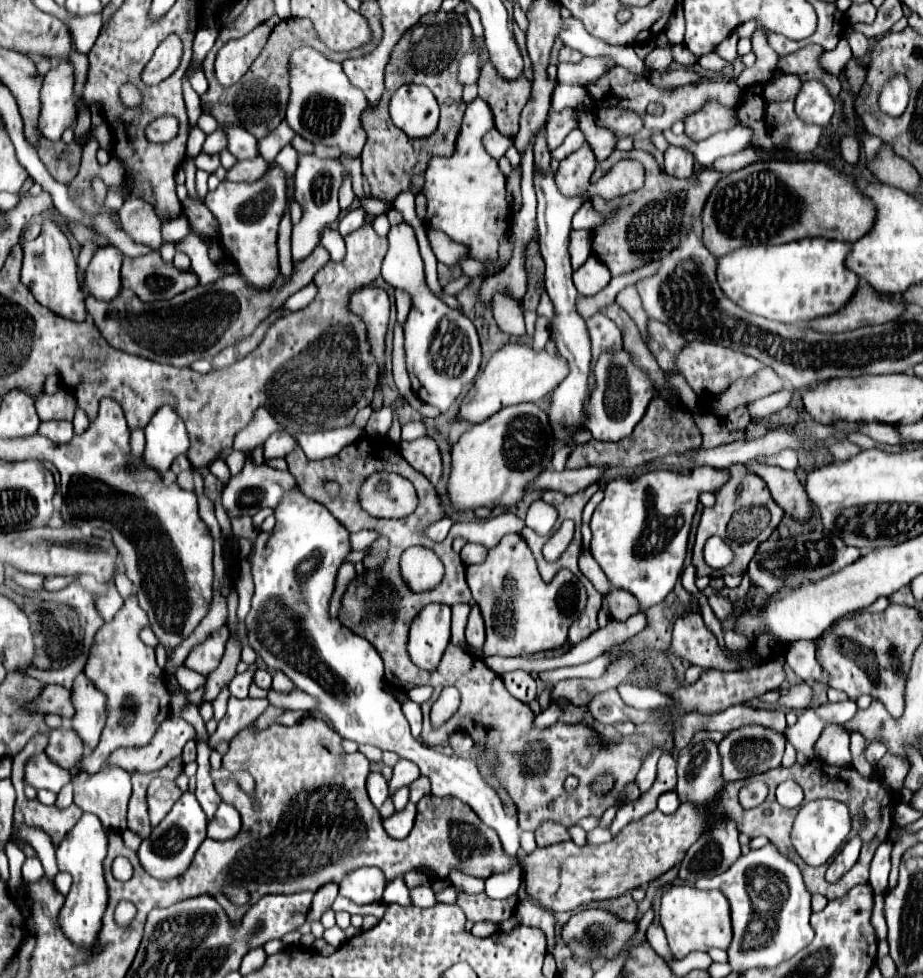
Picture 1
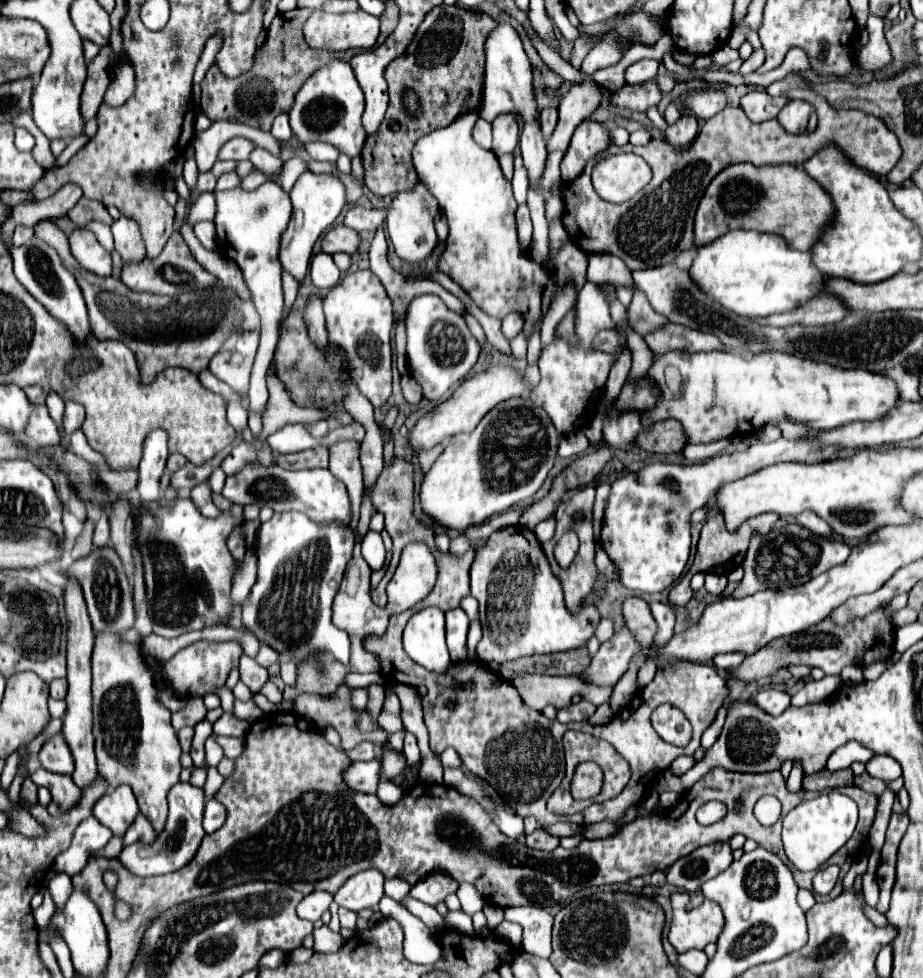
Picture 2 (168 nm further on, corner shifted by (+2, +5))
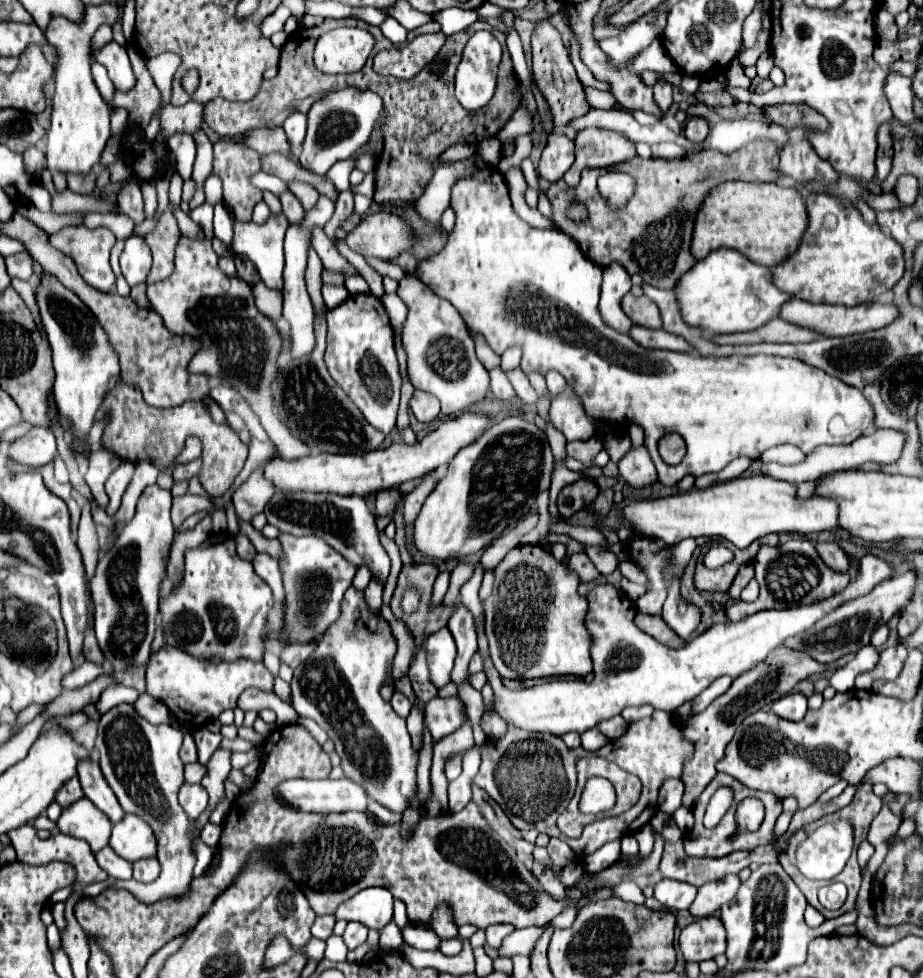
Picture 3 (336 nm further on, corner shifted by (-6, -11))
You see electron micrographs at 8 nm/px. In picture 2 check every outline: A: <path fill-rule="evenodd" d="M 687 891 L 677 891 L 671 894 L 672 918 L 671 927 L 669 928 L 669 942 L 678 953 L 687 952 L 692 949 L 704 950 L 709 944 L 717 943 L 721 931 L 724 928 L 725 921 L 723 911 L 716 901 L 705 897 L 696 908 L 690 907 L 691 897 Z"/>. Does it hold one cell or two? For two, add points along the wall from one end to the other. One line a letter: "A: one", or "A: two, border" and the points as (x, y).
A: one

